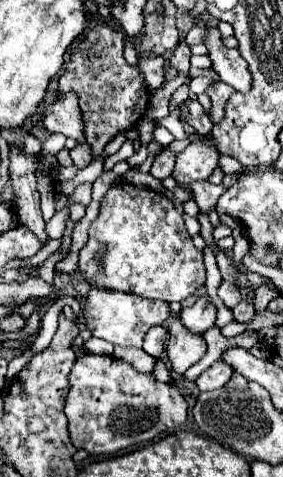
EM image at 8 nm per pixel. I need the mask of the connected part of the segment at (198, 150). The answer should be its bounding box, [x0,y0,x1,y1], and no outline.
[172,137,218,187]

